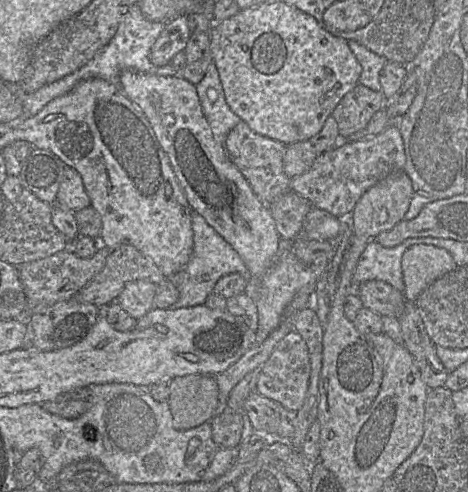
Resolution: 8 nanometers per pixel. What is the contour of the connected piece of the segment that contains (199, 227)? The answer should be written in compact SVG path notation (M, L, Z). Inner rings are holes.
M192 211L192 230L193 230L193 252L191 258L184 269L181 270L179 276L179 285L187 283L194 277L207 277L204 287L202 287L202 305L205 304L207 297L213 291L219 279L225 275L239 273L244 276L247 281L249 272L240 255L233 247L226 242L198 213Z

